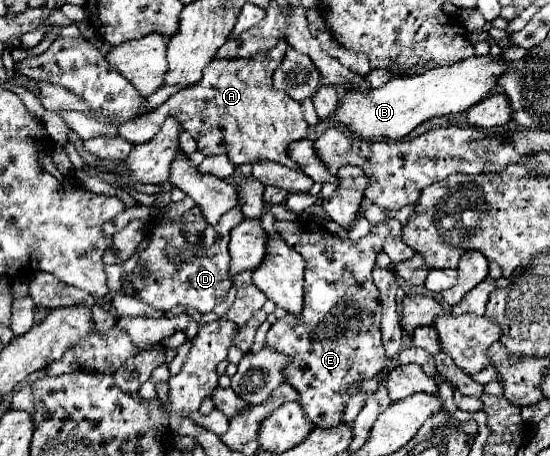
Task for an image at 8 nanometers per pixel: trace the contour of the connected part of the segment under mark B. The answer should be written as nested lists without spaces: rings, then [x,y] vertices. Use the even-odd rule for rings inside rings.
[[[471,56],[467,60],[459,60],[451,66],[439,66],[427,70],[417,76],[395,76],[385,86],[377,90],[369,90],[367,94],[347,92],[341,100],[341,108],[337,110],[337,120],[343,122],[351,132],[363,138],[403,138],[421,122],[443,116],[457,114],[473,104],[481,102],[497,84],[499,72],[505,72],[503,60],[489,60],[487,56]]]

